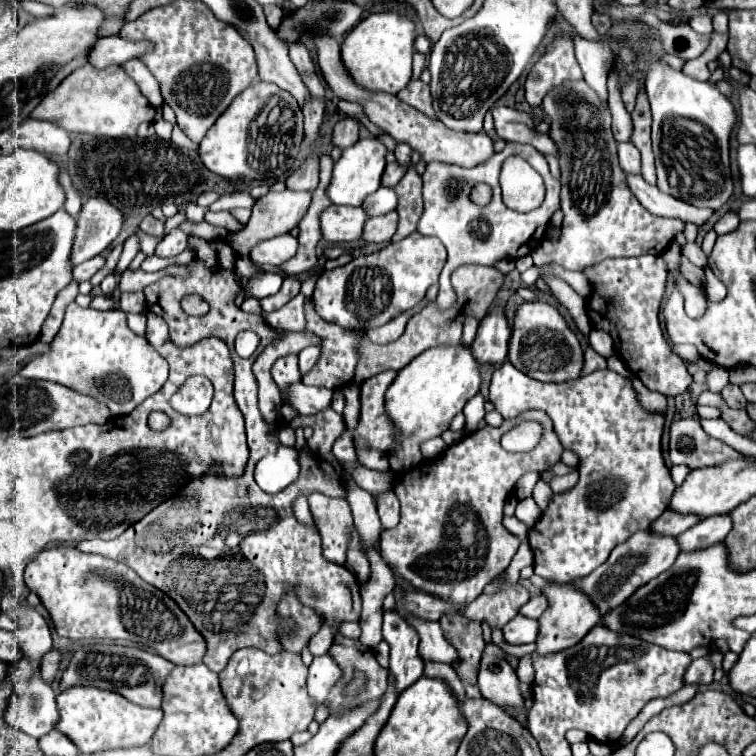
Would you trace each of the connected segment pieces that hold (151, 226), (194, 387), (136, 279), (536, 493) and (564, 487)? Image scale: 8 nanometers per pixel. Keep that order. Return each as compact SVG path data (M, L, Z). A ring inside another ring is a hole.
M147 216L147 218L141 222L139 228L141 228L145 234L155 236L155 238L163 238L163 234L165 234L165 226L163 226L157 218L153 218L153 216Z
M193 376L171 398L171 406L187 416L205 414L213 399L213 385L204 376Z
M125 270L119 278L119 292L141 292L147 284L157 280L157 274L147 274L143 270Z
M539 480L539 482L537 482L537 486L535 486L535 490L533 490L533 500L537 502L537 506L539 506L539 510L541 510L541 512L543 512L543 510L547 510L547 506L549 506L551 498L553 498L553 492L549 490L549 486L547 486L547 484L543 484L543 482Z
M571 472L571 474L557 476L555 482L551 482L549 486L551 486L551 490L553 490L555 494L563 494L563 492L571 490L571 488L577 484L578 480L579 474L577 474L577 472Z

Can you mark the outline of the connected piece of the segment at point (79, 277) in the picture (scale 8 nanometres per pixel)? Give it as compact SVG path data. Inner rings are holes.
M95 256L95 258L91 258L91 260L87 260L87 262L79 264L79 266L75 266L75 268L73 268L73 278L75 278L77 282L85 282L85 280L89 280L97 270L101 270L103 266L105 266L105 258L103 258L103 256Z

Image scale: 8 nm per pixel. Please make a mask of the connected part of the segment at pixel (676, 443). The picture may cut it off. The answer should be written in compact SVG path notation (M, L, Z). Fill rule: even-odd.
M695 418L689 420L675 420L669 430L669 458L673 464L687 464L689 468L703 468L703 466L717 466L719 462L727 458L737 458L739 452L735 452L725 442L719 442L705 434L705 430L699 426Z

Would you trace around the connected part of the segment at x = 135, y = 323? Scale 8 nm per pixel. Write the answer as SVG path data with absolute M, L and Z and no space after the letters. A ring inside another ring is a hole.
M127 314L127 322L129 322L129 328L135 332L135 334L139 334L139 336L143 336L145 334L145 316L143 314Z

